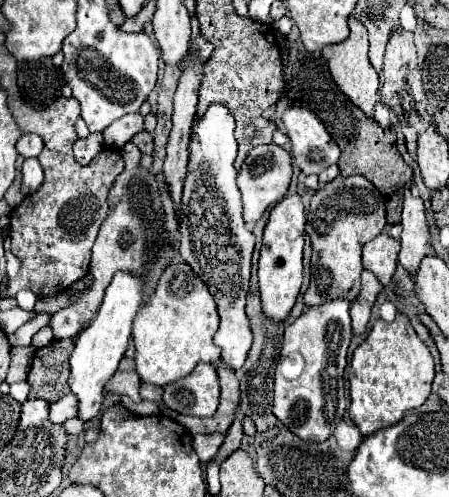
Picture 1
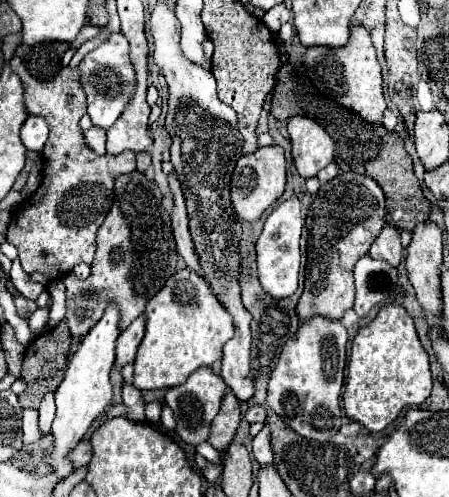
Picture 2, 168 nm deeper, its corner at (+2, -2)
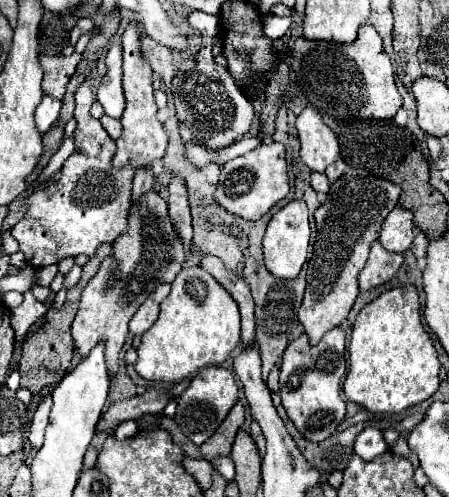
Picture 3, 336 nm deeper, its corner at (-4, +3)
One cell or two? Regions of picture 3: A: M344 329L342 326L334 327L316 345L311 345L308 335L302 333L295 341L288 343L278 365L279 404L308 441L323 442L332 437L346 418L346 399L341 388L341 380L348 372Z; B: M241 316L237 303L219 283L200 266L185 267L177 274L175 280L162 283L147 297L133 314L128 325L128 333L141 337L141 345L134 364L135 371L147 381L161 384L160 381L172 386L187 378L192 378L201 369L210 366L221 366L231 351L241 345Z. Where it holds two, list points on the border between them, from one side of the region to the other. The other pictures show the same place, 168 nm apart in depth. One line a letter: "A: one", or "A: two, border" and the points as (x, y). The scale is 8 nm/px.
A: one
B: two, border (170, 283), (169, 292), (159, 304), (157, 318), (141, 337)

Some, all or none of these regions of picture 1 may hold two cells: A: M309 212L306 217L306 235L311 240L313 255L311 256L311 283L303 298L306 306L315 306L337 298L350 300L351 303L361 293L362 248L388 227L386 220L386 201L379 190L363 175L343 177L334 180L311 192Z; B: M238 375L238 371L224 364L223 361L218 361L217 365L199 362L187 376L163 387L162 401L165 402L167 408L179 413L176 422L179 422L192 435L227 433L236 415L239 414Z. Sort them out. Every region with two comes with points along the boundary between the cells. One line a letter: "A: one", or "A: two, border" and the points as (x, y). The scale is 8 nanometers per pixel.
A: one
B: two, border (216, 365), (219, 401), (214, 412), (205, 418), (179, 414)

